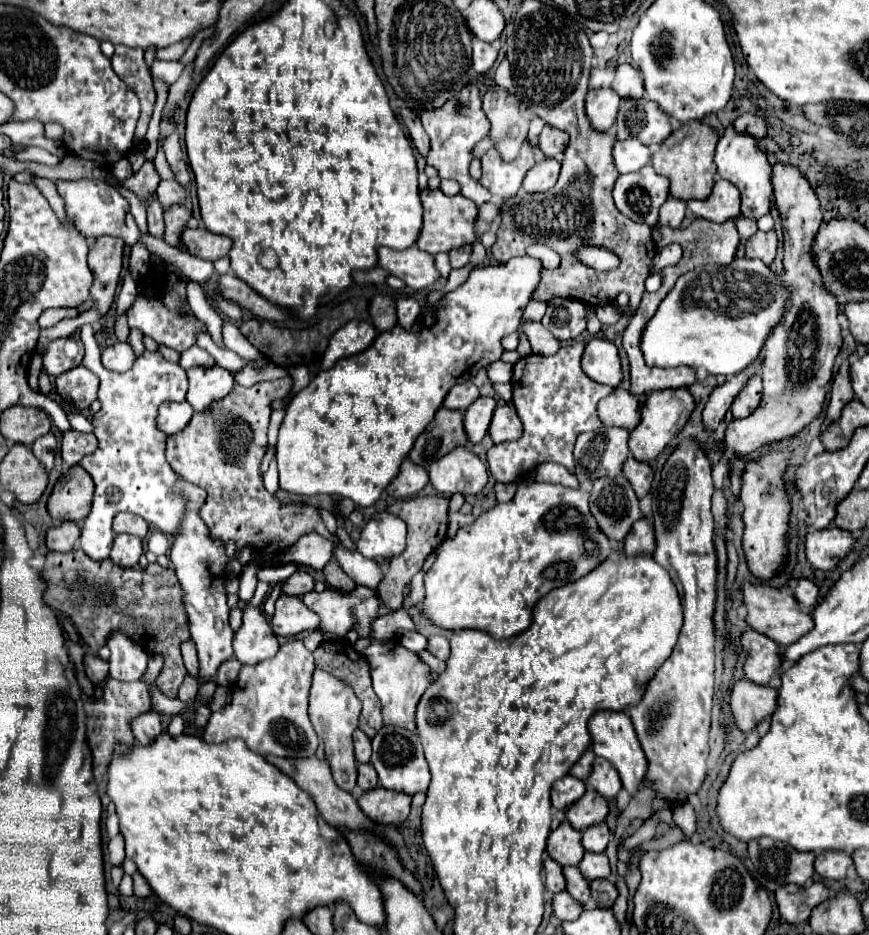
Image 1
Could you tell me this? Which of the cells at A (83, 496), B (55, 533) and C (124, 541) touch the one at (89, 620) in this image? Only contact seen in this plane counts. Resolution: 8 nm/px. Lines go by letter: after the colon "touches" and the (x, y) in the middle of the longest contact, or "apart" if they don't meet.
A: apart
B: touches (63, 551)
C: touches (121, 565)

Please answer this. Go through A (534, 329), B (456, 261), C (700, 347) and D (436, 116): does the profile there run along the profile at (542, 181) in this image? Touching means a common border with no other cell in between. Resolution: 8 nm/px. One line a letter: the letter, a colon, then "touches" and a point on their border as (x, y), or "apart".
A: apart
B: apart
C: apart
D: apart

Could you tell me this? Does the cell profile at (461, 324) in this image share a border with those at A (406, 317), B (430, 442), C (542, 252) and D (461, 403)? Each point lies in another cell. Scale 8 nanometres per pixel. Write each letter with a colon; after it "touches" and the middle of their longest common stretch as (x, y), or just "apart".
A: touches (412, 324)
B: touches (423, 429)
C: touches (535, 257)
D: touches (448, 391)

